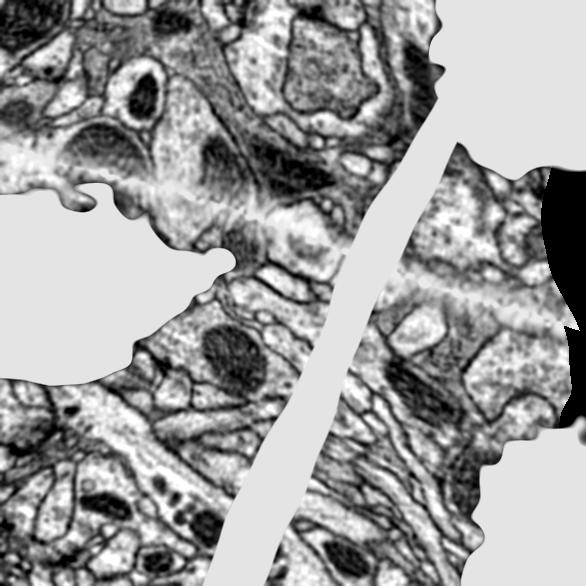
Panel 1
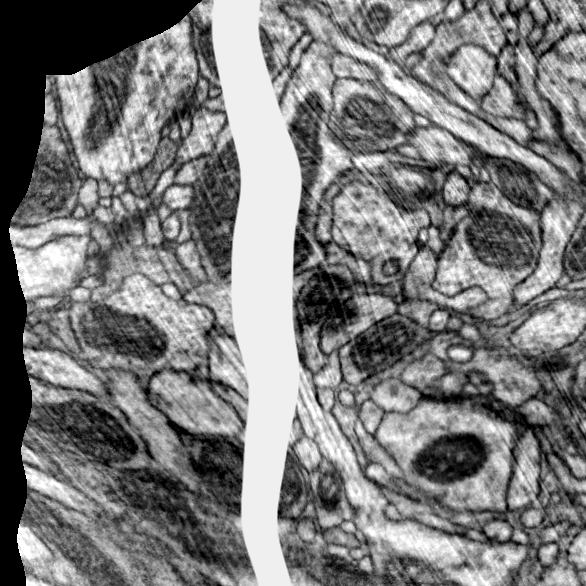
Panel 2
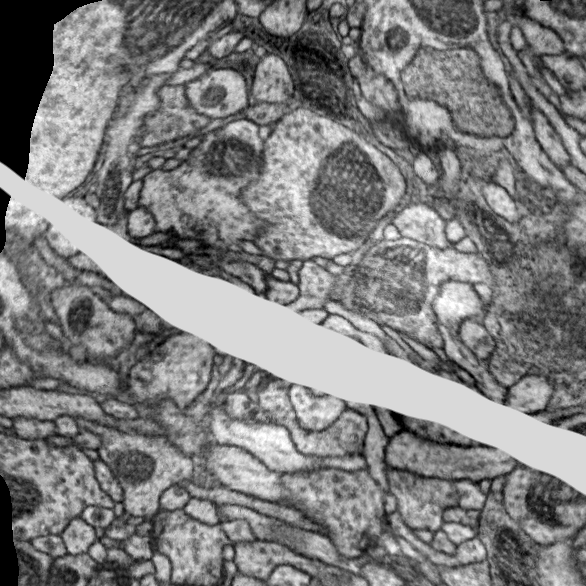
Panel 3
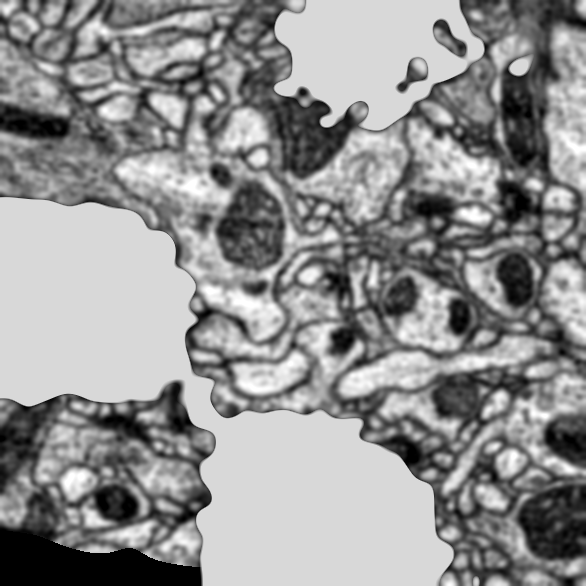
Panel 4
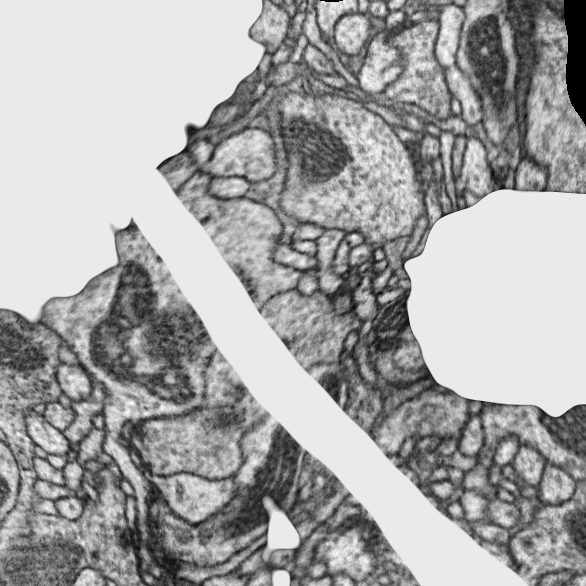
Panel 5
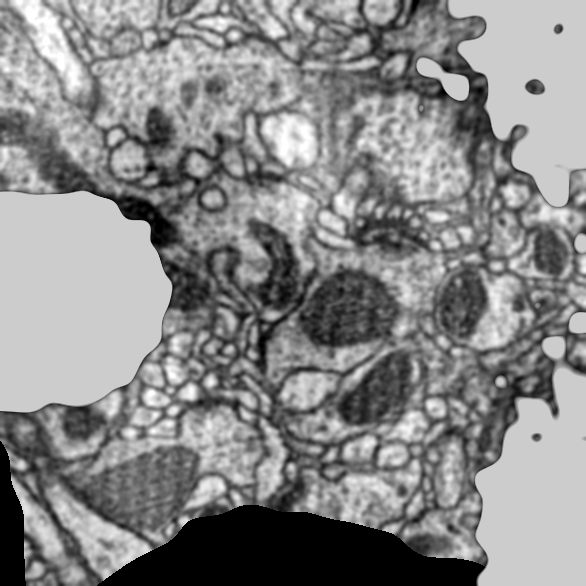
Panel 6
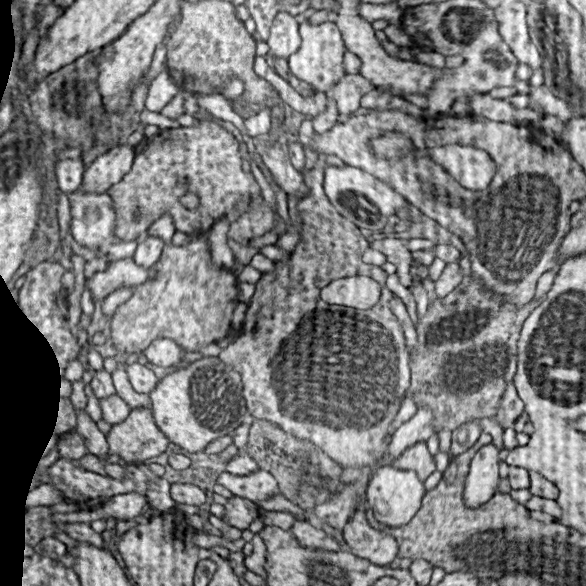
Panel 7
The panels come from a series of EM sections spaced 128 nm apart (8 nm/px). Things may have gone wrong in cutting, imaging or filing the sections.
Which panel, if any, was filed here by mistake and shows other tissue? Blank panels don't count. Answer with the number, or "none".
2

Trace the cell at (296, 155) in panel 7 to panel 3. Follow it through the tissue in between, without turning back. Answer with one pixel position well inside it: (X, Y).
(231, 95)

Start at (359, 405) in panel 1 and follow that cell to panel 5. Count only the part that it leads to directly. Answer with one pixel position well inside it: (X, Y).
(59, 416)

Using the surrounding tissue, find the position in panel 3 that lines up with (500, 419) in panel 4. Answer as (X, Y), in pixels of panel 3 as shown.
(92, 485)

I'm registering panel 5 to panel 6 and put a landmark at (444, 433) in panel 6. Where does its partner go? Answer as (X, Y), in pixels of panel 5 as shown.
(330, 534)

